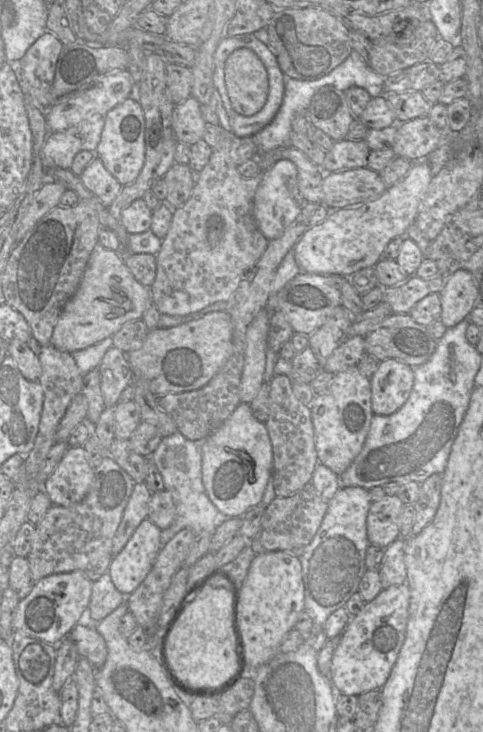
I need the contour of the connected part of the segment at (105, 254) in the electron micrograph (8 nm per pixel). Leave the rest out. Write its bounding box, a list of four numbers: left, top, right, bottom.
[50,243,151,353]

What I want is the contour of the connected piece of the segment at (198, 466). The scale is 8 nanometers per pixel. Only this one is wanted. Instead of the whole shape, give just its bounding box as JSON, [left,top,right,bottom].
[147,431,230,548]

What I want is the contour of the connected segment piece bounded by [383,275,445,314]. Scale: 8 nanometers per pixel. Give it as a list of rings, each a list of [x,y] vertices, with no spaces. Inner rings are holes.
[[[439,275],[422,279],[410,276],[406,283],[399,283],[383,290],[383,302],[387,302],[393,314],[409,314],[412,307],[421,299],[432,293],[440,293],[445,280]]]

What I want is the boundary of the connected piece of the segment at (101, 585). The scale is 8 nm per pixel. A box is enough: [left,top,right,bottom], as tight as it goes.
[88,571,126,622]

